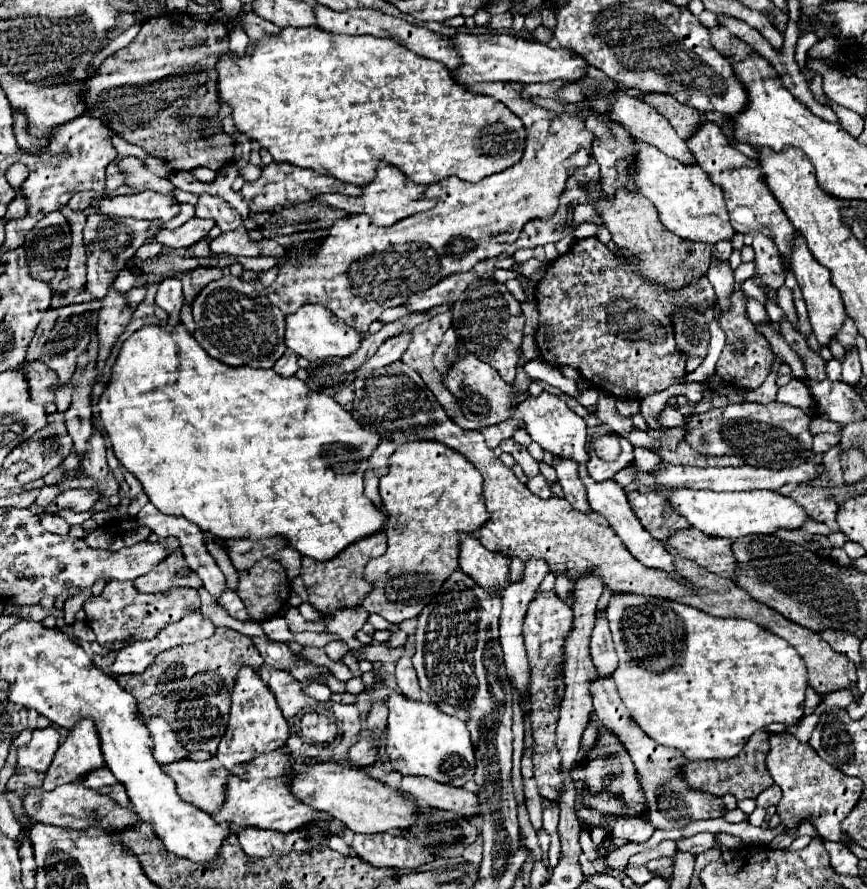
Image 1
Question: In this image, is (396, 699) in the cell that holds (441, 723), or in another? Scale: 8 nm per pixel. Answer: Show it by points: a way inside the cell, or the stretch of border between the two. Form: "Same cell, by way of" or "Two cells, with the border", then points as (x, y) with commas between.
Same cell, by way of (414, 732)

